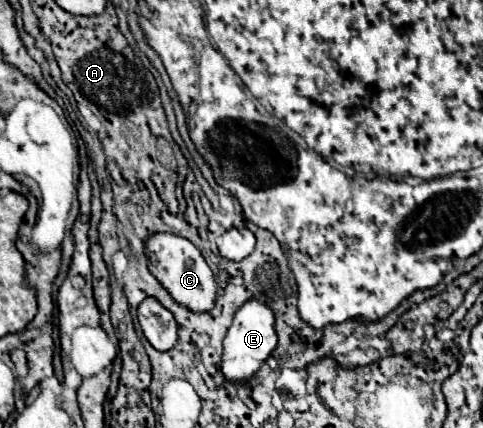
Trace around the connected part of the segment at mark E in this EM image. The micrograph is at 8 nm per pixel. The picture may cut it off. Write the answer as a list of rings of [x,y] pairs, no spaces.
[[[251,298],[237,310],[231,328],[227,330],[227,336],[223,340],[221,370],[229,380],[241,382],[259,370],[259,366],[267,360],[267,356],[275,350],[275,346],[277,346],[275,312],[267,304],[263,304],[263,300]]]

